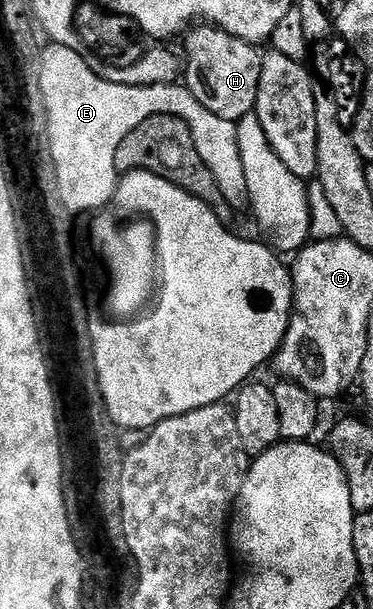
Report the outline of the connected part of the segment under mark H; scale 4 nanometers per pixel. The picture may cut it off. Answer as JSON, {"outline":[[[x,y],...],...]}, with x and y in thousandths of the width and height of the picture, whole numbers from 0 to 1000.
{"outline":[[[576,41],[517,43],[491,59],[488,69],[493,69],[488,90],[499,99],[499,123],[504,117],[501,146],[509,153],[520,153],[520,159],[542,172],[552,172],[552,179],[563,179],[563,186],[576,186],[584,192],[606,192],[606,199],[635,204],[649,192],[684,184],[692,133],[702,126],[702,90],[700,85],[686,85],[694,82],[678,72],[649,67]]]}

